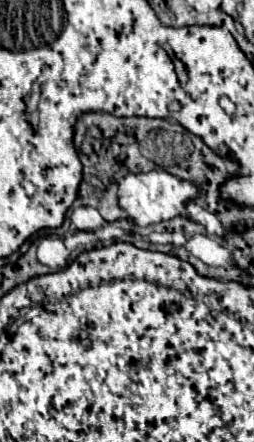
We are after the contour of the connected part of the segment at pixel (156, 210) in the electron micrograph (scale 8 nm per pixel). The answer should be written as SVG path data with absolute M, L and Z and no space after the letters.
M150 171L150 173L138 173L138 175L126 175L120 185L118 185L118 197L120 197L120 207L130 215L130 219L138 225L154 225L154 223L160 223L160 221L168 221L172 217L178 217L178 215L188 215L204 225L208 225L208 231L210 235L216 235L216 237L222 237L224 235L224 229L220 225L220 221L206 213L202 207L194 205L194 203L186 203L192 201L194 197L198 195L198 189L194 183L190 181L182 181L166 171Z

